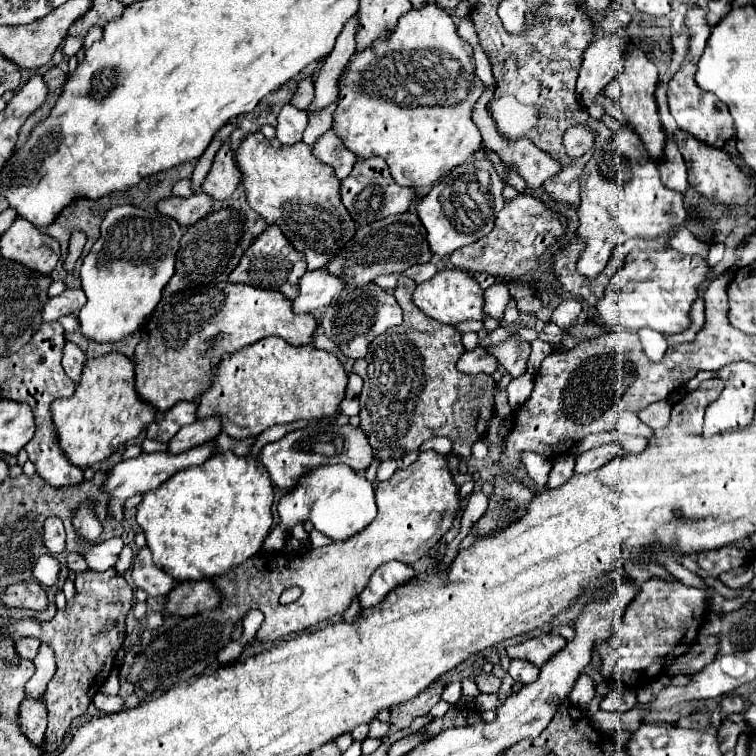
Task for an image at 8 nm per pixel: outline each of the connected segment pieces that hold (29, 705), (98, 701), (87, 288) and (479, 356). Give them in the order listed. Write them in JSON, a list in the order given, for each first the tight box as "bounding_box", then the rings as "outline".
[{"bounding_box":[19,699,47,747],"outline":[[[25,699],[19,711],[19,727],[23,729],[23,733],[27,733],[27,739],[33,745],[43,747],[43,739],[45,739],[45,729],[47,729],[47,709],[43,699]]]},{"bounding_box":[95,693,125,713],"outline":[[[97,693],[95,695],[95,707],[99,711],[105,711],[105,713],[115,713],[115,711],[121,711],[125,709],[125,701],[117,695],[117,697],[109,697],[109,695],[103,695],[103,693]]]},{"bounding_box":[79,205,183,343],"outline":[[[119,205],[107,211],[107,217],[101,223],[101,237],[81,265],[81,281],[87,303],[79,311],[79,325],[87,339],[95,343],[115,343],[145,323],[145,319],[159,303],[163,287],[175,273],[175,253],[179,249],[181,235],[183,233],[179,223],[167,215],[147,213],[133,205]]]},{"bounding_box":[457,347,497,375],"outline":[[[477,347],[475,351],[467,351],[459,357],[457,369],[463,373],[469,373],[469,375],[477,375],[477,373],[491,375],[497,369],[497,361],[495,361],[495,357],[491,357],[487,353],[485,347]]]}]

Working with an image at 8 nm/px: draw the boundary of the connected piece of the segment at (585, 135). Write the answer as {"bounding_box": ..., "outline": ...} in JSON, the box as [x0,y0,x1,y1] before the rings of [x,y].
{"bounding_box":[563,125,597,159],"outline":[[[575,125],[569,127],[563,135],[563,145],[565,145],[565,153],[571,159],[579,159],[581,155],[585,155],[593,143],[595,143],[597,133],[593,129],[589,129],[587,125]]]}

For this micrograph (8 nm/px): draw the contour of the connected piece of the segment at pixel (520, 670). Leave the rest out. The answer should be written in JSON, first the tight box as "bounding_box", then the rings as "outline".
{"bounding_box":[509,659,539,685],"outline":[[[511,659],[509,675],[511,675],[515,681],[521,681],[523,685],[527,685],[527,683],[533,683],[533,681],[535,681],[535,677],[539,675],[539,669],[537,669],[535,665],[531,665],[529,661]]]}

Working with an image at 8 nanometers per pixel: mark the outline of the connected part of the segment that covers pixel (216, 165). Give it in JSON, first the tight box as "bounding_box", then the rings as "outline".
{"bounding_box":[201,143,241,201],"outline":[[[223,143],[213,159],[213,167],[207,179],[201,185],[201,191],[217,201],[223,201],[231,197],[231,193],[237,189],[239,183],[241,183],[241,173],[233,161],[231,147],[229,143]]]}

